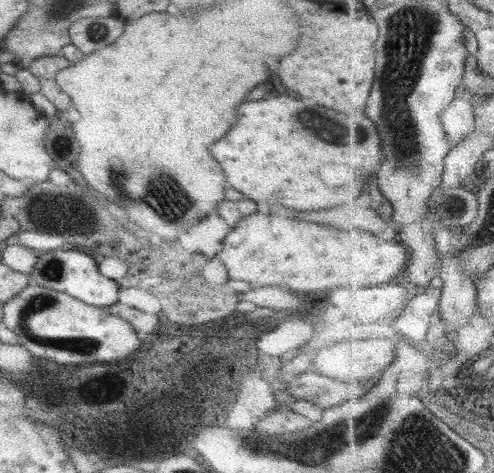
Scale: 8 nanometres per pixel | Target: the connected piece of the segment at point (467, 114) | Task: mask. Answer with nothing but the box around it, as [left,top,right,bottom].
[441,93,475,146]

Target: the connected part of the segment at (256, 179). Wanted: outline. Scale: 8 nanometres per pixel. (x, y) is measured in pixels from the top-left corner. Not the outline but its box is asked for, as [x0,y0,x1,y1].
[209,96,383,212]

